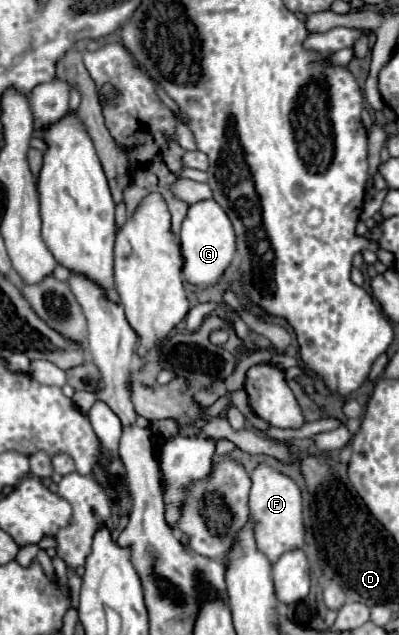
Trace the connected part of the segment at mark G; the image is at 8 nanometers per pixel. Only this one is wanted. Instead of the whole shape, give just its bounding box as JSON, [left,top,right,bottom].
[179,199,235,287]

